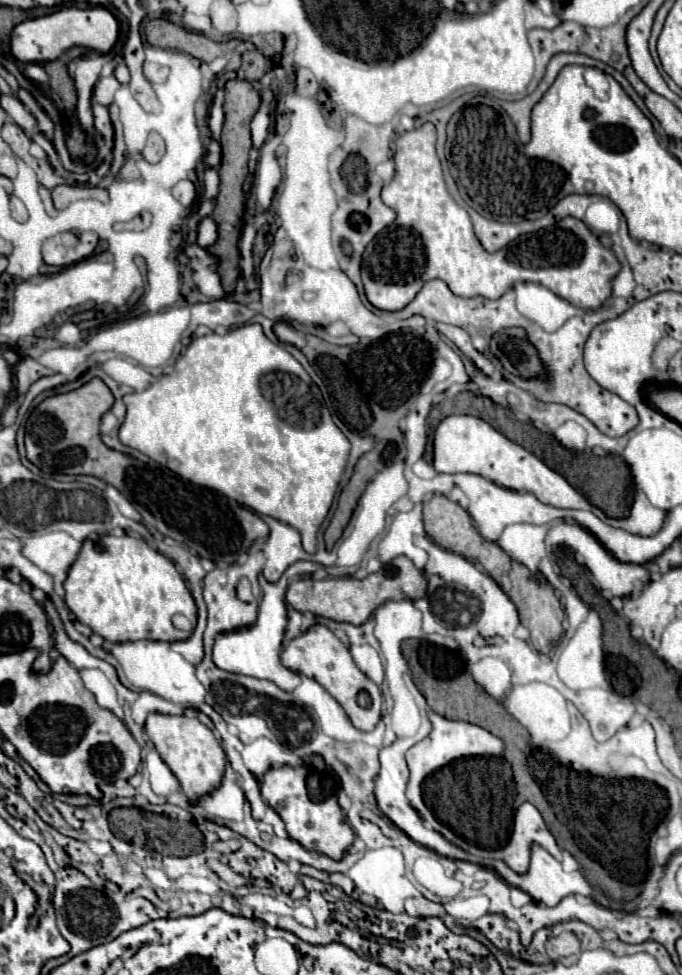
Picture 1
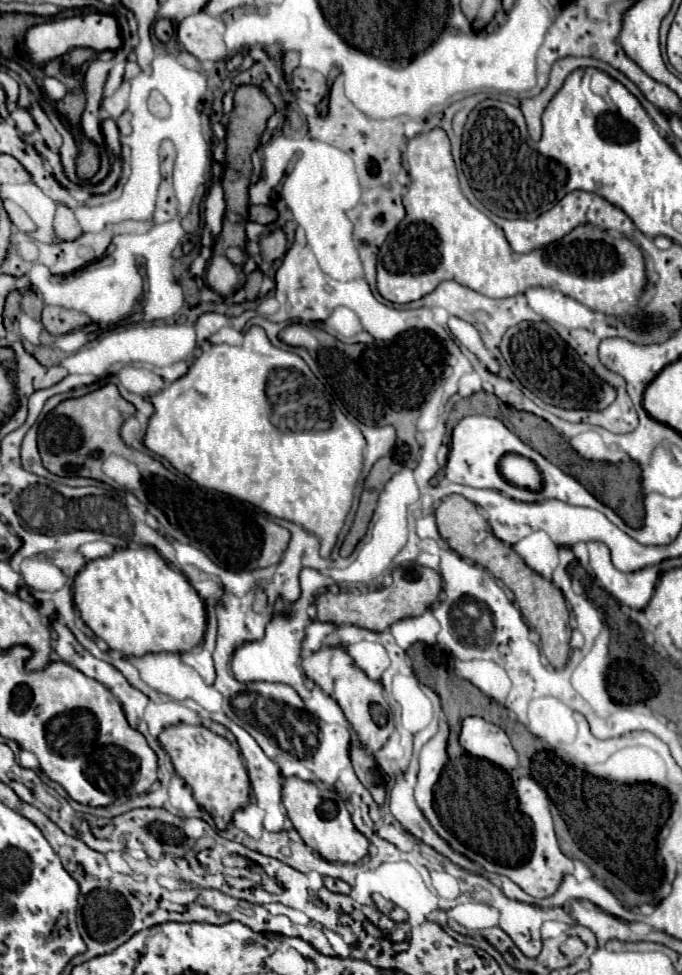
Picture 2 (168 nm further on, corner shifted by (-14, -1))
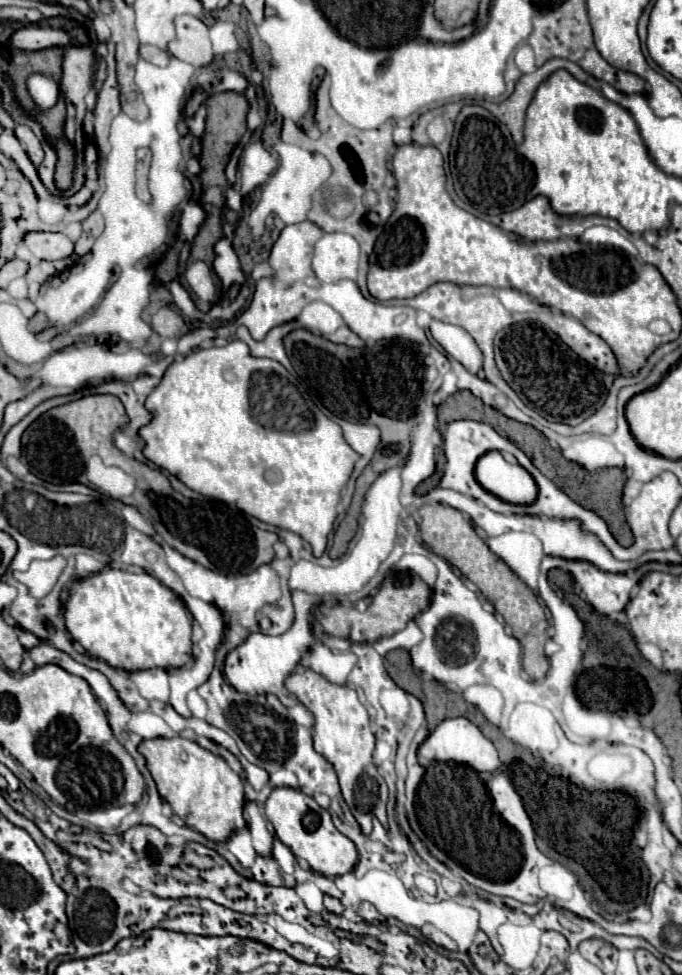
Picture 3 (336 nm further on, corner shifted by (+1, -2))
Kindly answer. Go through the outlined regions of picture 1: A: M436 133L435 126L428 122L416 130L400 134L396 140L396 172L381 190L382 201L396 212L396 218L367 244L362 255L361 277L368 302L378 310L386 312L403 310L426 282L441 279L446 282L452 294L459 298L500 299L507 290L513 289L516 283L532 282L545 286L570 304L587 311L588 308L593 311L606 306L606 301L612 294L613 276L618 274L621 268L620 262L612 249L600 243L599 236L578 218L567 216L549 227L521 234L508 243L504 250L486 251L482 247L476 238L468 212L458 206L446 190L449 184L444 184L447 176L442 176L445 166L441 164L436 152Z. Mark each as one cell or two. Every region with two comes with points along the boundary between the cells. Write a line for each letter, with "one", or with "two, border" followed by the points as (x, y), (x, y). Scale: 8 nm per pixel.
A: one

